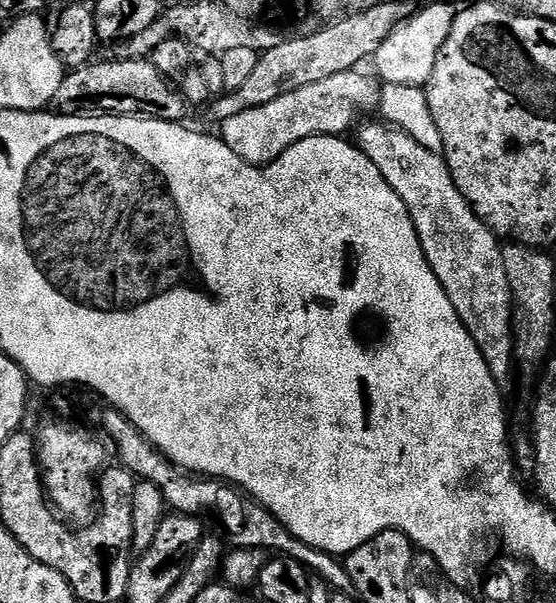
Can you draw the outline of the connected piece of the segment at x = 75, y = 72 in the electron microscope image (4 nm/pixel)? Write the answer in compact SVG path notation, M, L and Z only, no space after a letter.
M117 58L113 62L94 60L87 66L70 69L65 75L52 105L60 113L78 116L119 114L162 118L164 122L181 122L185 114L185 98L174 83L161 74L149 58Z

